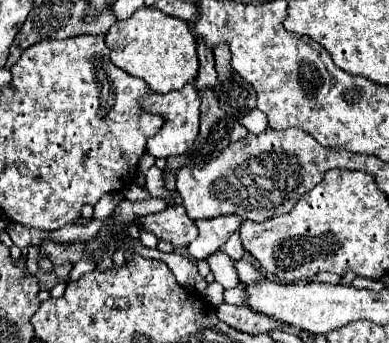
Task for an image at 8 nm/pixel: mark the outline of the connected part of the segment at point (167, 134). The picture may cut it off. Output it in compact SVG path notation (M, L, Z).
M188 83L180 90L159 95L155 93L153 97L145 99L145 109L149 109L151 113L161 113L165 117L165 125L161 127L161 131L149 139L147 143L147 151L155 157L155 159L167 159L173 155L183 155L197 139L200 126L200 105L201 99L193 84Z

